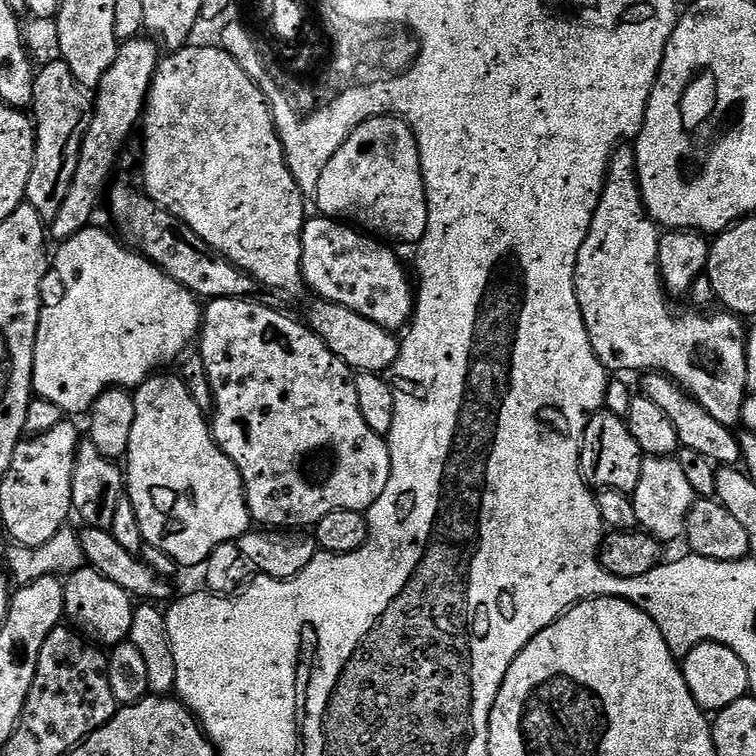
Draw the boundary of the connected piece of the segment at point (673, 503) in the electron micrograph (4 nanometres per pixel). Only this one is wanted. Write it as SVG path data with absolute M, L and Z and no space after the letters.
M649 456L642 466L642 478L638 478L636 491L631 493L634 510L638 510L640 528L661 542L676 540L688 530L688 515L696 505L697 494L686 478L679 459L671 456Z

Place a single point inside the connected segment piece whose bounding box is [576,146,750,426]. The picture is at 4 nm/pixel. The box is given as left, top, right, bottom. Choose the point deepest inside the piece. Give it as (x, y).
(621, 295)

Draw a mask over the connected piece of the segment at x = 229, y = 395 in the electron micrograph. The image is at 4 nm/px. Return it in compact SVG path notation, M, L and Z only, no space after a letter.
M255 299L213 300L202 314L202 333L198 338L200 356L204 359L204 372L212 383L212 396L216 399L216 417L210 420L212 436L216 444L231 458L244 478L244 492L248 497L248 509L257 525L267 526L272 530L304 530L316 525L334 510L354 510L364 512L386 490L386 482L392 477L392 459L387 439L366 424L362 416L362 406L358 406L358 390L353 369L343 364L329 350L328 344L312 331L307 323L299 324L264 304L255 304Z

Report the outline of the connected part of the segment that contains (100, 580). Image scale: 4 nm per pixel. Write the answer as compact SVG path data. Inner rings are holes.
M85 566L67 577L64 585L64 615L67 623L79 629L87 639L100 646L115 646L131 637L134 600L126 590L122 590L122 586Z

